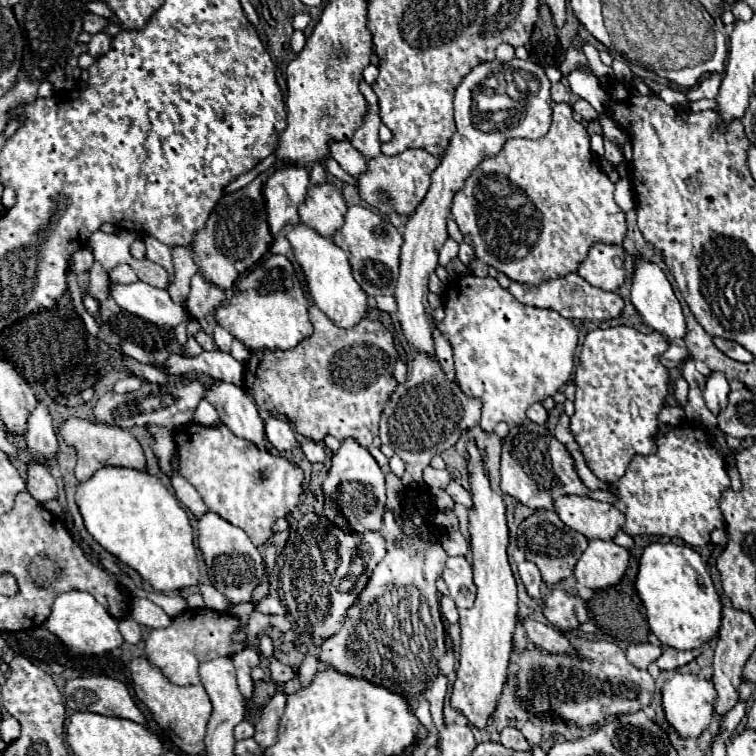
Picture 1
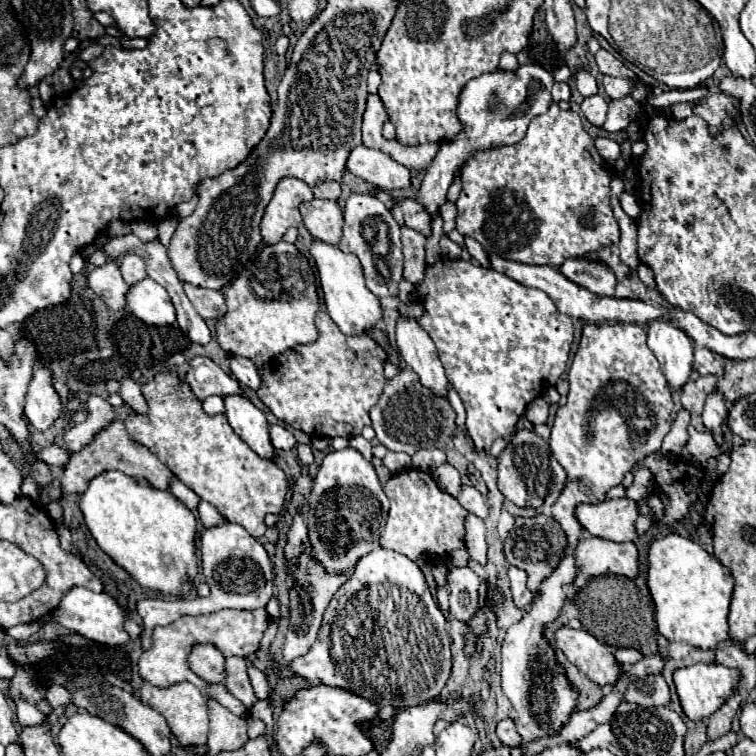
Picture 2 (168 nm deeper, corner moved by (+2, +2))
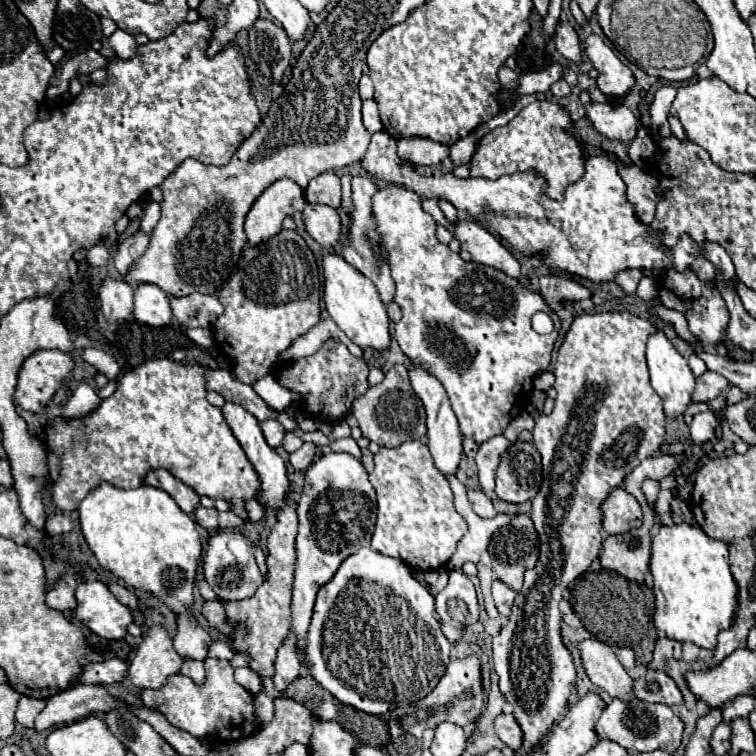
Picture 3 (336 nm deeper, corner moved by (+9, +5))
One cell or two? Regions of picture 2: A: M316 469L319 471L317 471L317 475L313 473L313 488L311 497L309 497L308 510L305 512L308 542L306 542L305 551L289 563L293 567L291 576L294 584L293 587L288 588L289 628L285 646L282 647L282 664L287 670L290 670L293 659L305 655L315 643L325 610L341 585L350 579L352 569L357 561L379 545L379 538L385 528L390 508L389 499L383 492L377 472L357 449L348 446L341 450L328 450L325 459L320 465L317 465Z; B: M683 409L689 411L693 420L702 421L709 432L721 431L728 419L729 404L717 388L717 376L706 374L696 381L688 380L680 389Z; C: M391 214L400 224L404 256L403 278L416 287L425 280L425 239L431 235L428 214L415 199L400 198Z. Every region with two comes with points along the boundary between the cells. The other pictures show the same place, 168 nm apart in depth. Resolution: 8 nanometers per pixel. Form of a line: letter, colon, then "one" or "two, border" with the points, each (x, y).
A: two, border (309, 541), (312, 554), (328, 571), (348, 571), (350, 573)
B: two, border (716, 388), (704, 399), (703, 410), (699, 419)
C: two, border (400, 226), (409, 226), (420, 232), (425, 238)

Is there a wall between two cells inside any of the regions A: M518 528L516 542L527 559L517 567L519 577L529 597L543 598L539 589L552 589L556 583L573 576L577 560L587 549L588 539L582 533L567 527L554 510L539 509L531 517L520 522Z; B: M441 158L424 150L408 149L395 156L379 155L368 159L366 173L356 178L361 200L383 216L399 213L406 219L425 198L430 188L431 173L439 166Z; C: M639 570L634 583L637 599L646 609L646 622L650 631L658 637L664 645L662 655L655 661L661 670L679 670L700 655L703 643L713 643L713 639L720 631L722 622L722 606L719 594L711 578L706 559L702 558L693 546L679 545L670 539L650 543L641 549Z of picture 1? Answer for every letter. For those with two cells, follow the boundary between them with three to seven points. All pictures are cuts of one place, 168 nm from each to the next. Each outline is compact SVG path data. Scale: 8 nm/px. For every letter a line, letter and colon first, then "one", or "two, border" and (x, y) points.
A: two, border (526, 560), (530, 560), (537, 567), (544, 586)
B: one
C: two, border (664, 648), (672, 646), (680, 649), (700, 649)

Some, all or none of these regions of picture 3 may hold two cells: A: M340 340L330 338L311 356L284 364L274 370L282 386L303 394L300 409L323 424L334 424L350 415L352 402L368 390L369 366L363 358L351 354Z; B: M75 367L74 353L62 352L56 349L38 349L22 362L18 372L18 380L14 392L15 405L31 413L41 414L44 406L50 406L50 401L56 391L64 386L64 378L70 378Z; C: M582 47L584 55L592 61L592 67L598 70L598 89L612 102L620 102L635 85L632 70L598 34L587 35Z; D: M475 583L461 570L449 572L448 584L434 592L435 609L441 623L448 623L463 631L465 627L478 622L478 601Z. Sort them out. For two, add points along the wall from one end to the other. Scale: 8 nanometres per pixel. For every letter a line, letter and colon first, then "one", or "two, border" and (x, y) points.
A: one
B: one
C: one
D: one

